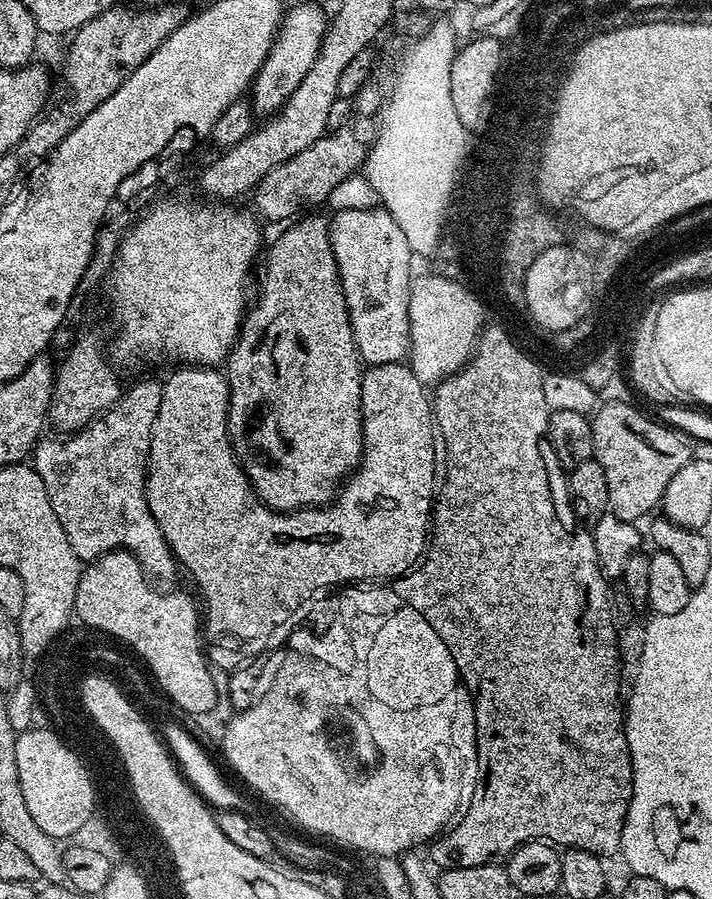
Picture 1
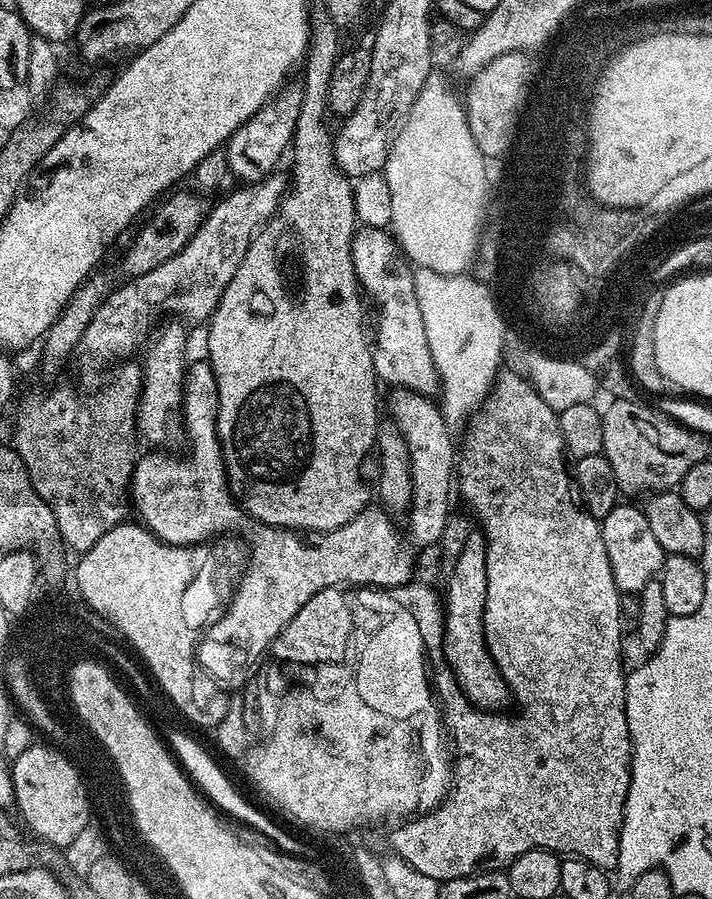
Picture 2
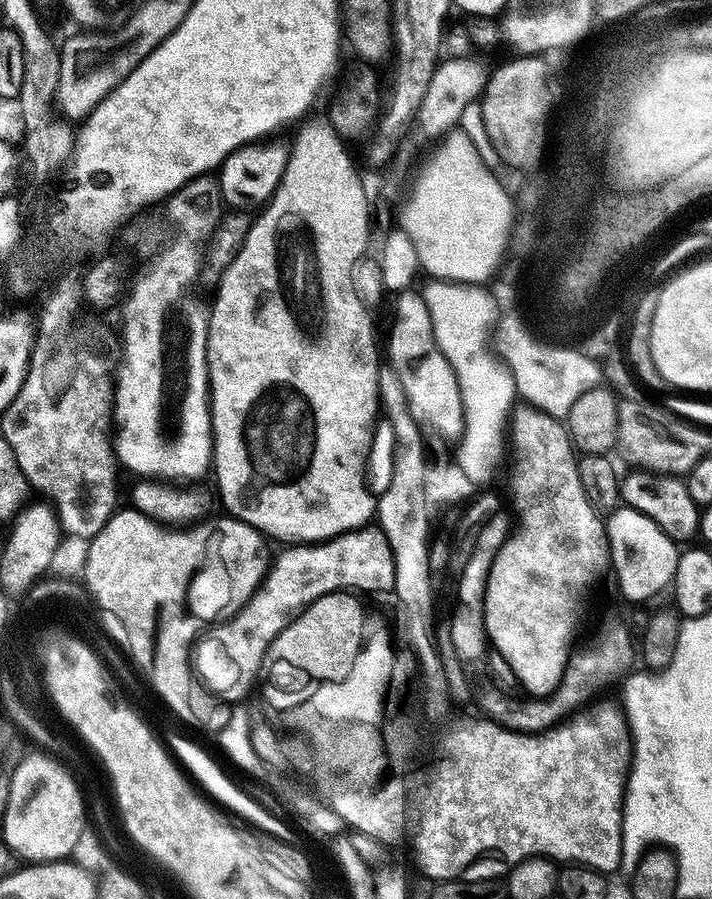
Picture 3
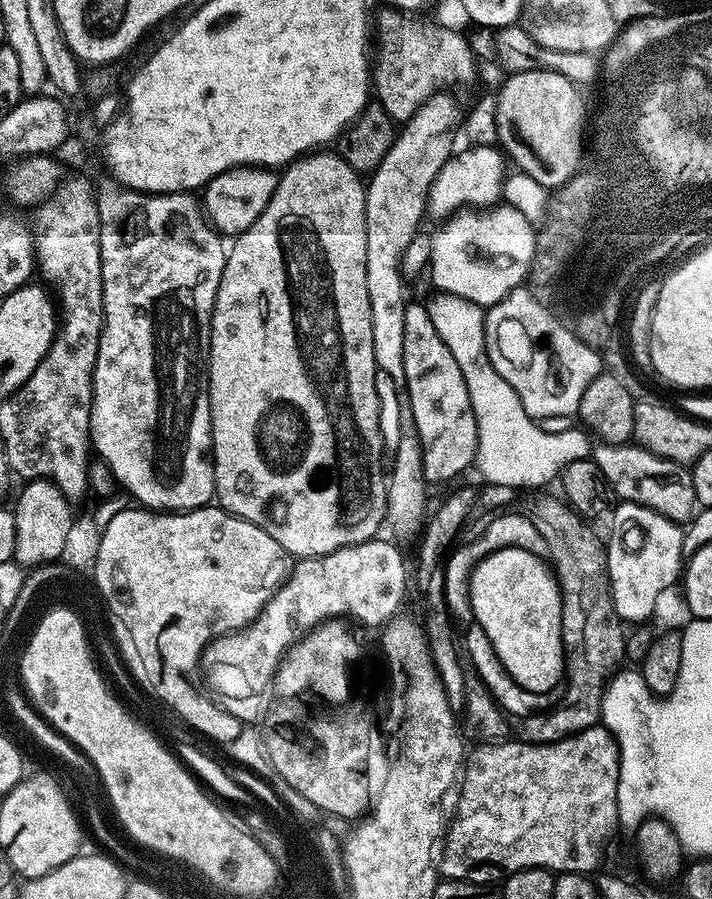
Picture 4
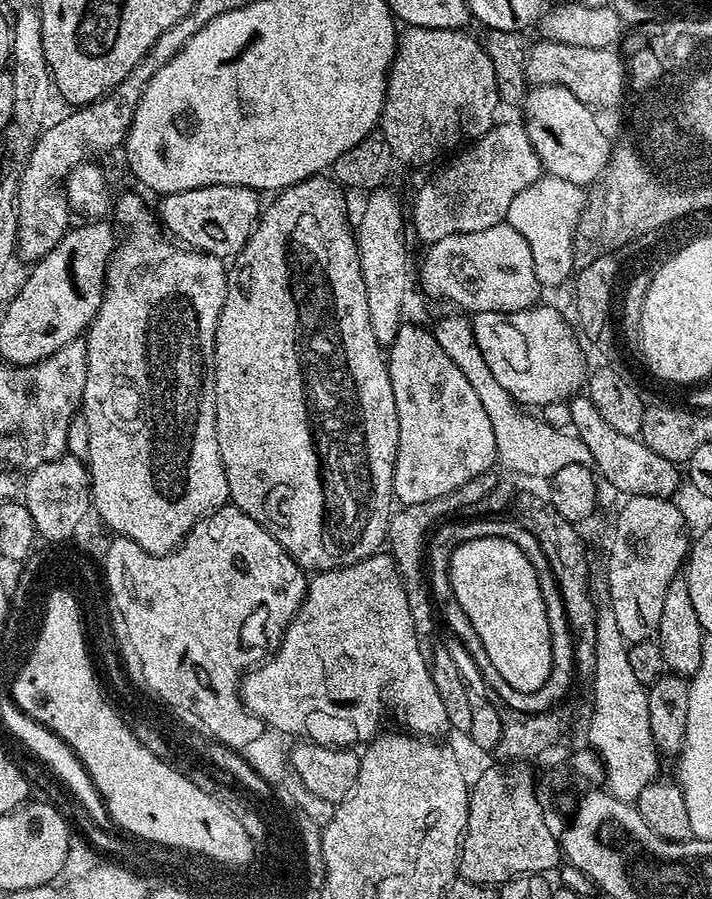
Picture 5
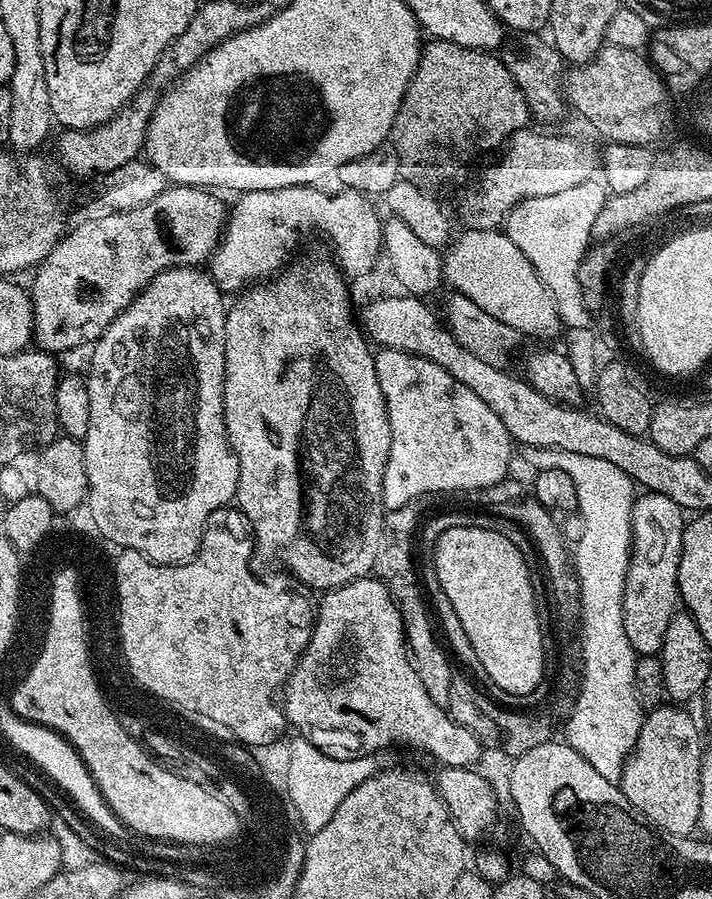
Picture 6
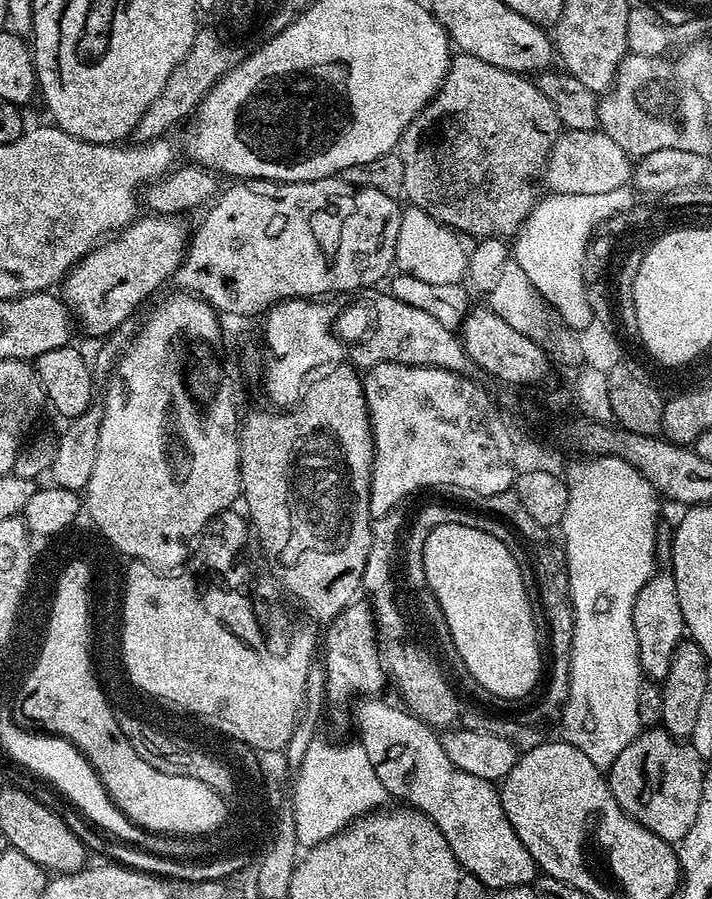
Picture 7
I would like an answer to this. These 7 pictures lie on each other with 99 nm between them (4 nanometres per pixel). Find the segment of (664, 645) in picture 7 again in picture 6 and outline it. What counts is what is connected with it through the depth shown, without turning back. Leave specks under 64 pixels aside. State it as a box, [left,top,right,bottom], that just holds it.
[622,491,686,657]

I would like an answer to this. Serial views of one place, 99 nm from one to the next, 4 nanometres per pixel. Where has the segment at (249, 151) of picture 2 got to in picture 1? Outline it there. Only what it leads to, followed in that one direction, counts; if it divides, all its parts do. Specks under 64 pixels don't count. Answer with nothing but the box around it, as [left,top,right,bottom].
[250,4,329,117]

